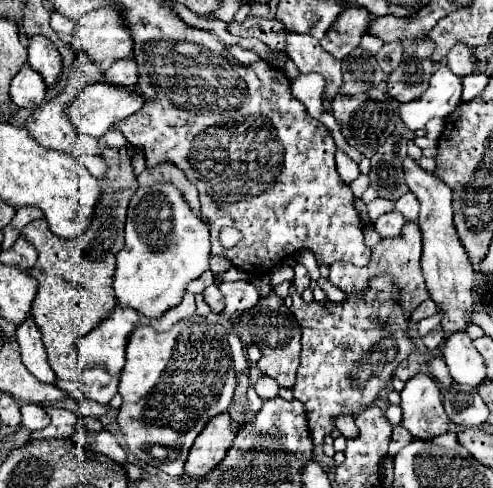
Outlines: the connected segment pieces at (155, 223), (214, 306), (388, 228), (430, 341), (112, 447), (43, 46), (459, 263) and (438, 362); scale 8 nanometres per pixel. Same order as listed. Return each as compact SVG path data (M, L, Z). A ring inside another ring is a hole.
M159 182L149 192L135 192L127 208L125 248L117 252L117 270L113 290L123 306L131 306L147 318L159 318L171 306L177 306L185 294L185 286L209 270L209 226L189 208L187 200L171 182Z
M217 284L207 286L205 292L203 292L203 298L205 298L205 302L211 306L211 310L215 310L215 312L223 312L223 308L225 308L225 298L223 298L221 290L217 288Z
M387 212L373 222L373 228L381 234L381 238L393 238L401 234L405 218L399 212Z
M434 329L433 331L429 332L426 336L422 337L422 341L427 348L430 350L434 350L439 347L440 342L444 339L444 331L441 329Z
M99 432L99 434L97 434L95 444L93 444L93 450L99 452L99 454L109 456L113 462L117 462L117 464L121 464L121 466L127 466L127 464L129 464L125 450L119 446L119 442L115 440L115 436L109 434L109 432Z
M31 36L27 50L29 50L29 60L27 60L29 66L37 70L49 86L55 84L55 80L61 74L61 58L53 42L45 40L45 36ZM31 54L33 54L33 60L31 60Z
M405 156L403 160L403 172L405 172L405 182L409 190L417 196L421 204L419 212L419 226L423 232L423 256L421 256L421 268L425 276L425 284L429 290L429 296L437 302L439 310L445 314L443 316L443 330L445 334L465 330L465 326L471 322L469 312L473 308L473 282L475 282L475 270L469 264L467 252L461 246L457 238L457 230L453 226L453 206L451 206L451 188L443 182L437 180L433 172L423 170L417 160L411 156Z
M443 358L431 360L431 376L433 376L437 382L445 384L445 386L449 386L449 384L453 382L453 378L449 376L449 370L447 370L447 364L445 364Z

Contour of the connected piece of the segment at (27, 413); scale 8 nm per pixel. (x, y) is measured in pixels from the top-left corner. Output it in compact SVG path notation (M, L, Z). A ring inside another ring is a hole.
M21 404L21 416L23 416L23 426L27 430L43 430L49 426L49 416L45 416L45 408L39 404Z

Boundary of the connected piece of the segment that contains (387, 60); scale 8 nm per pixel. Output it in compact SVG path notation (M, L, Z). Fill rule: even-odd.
M389 42L389 44L385 44L385 46L375 54L379 66L381 66L383 72L387 72L387 74L389 74L393 68L397 68L397 64L401 62L401 56L403 56L403 44L401 44L401 42Z

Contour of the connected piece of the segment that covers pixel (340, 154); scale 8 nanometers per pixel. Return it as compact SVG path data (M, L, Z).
M337 148L335 160L337 160L337 172L343 182L353 182L359 176L359 166L341 148Z

